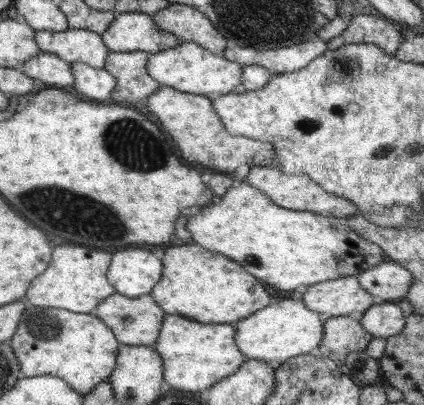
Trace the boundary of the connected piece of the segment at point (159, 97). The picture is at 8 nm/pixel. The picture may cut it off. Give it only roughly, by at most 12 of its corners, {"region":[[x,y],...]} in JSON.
{"region":[[161,86],[146,110],[188,164],[233,174],[275,162],[271,142],[232,136],[200,94]]}

